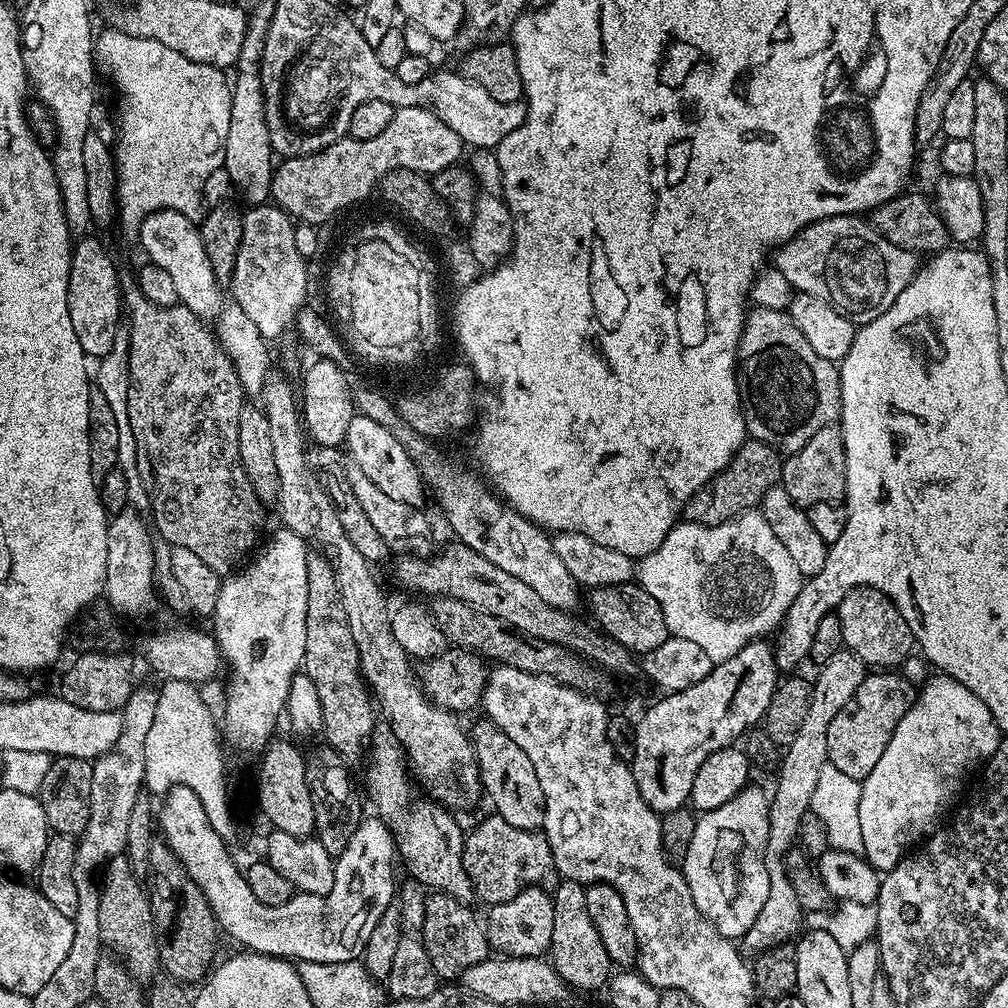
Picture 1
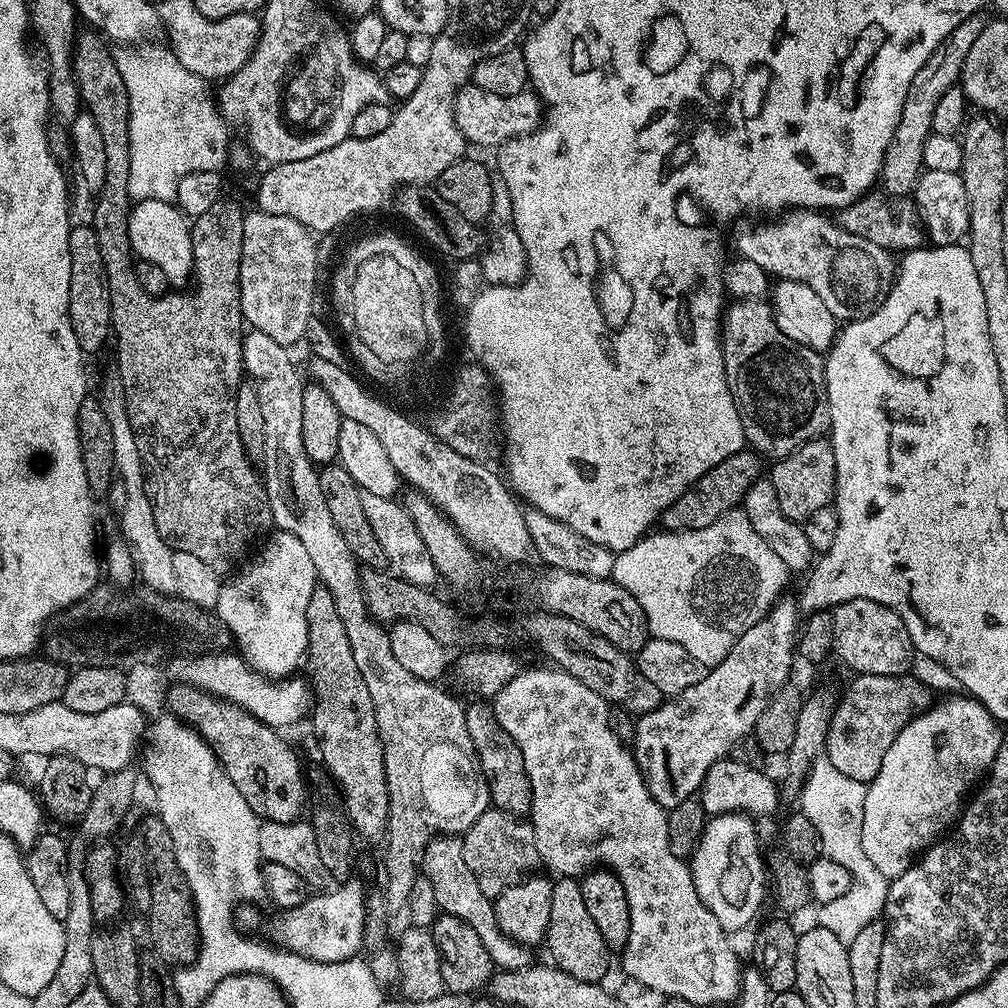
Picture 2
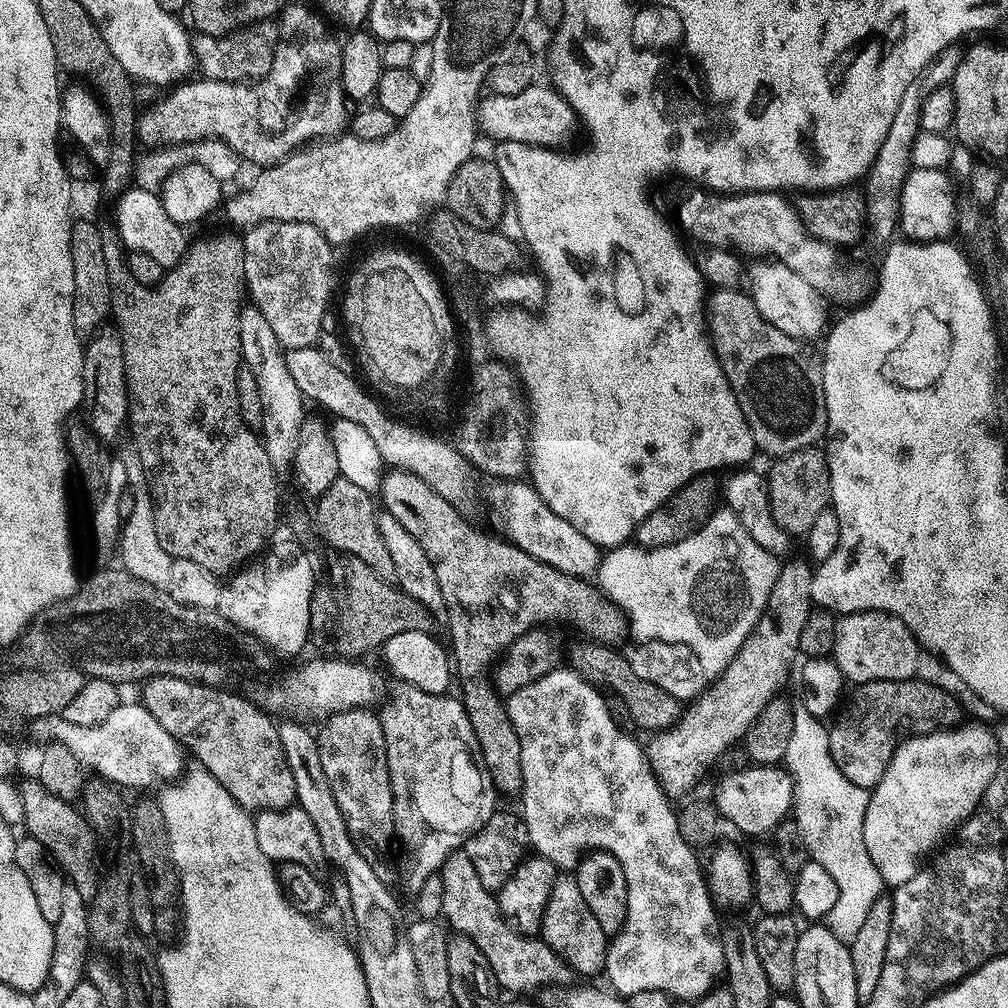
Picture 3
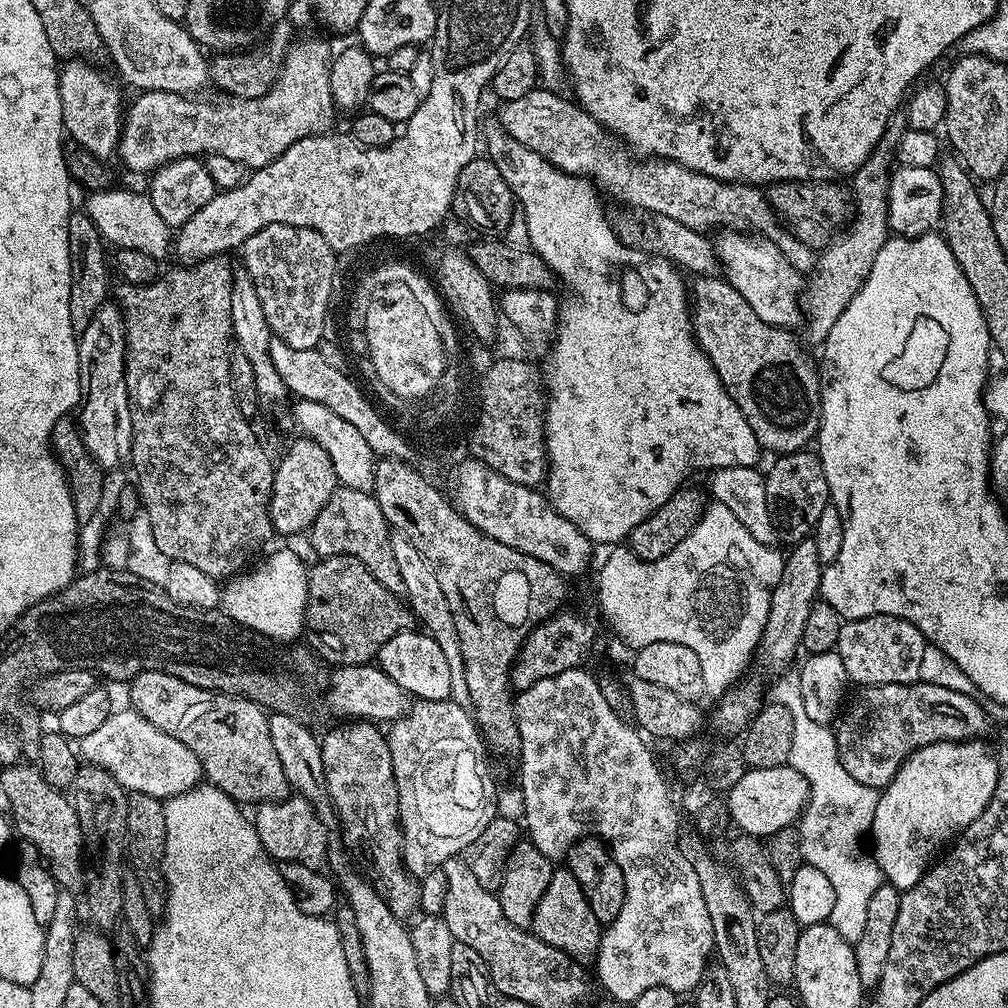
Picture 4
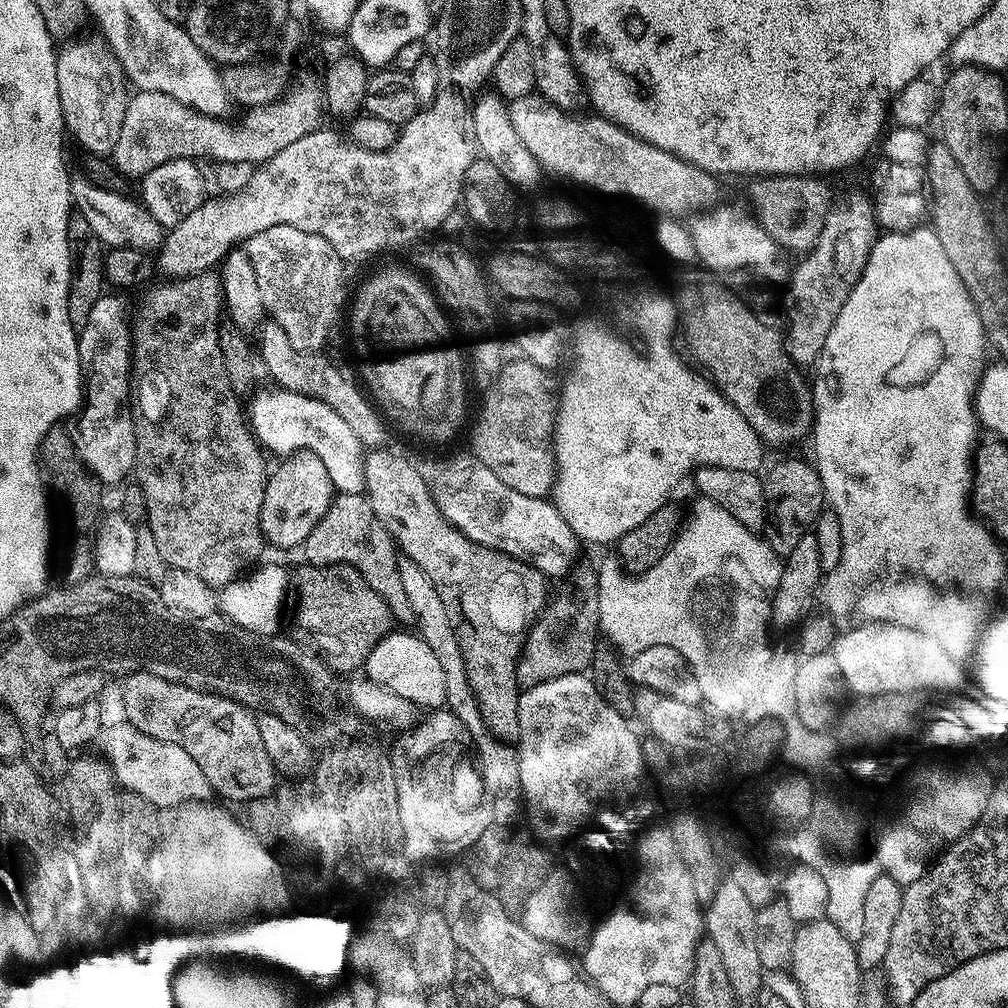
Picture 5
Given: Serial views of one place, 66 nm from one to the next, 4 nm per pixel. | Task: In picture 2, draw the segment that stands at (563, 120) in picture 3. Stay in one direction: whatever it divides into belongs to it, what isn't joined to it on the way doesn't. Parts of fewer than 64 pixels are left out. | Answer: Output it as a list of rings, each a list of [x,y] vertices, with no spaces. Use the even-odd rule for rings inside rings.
[[[474,83],[460,89],[454,101],[456,109],[456,125],[469,145],[481,144],[488,148],[499,146],[508,140],[525,136],[536,131],[542,124],[542,101],[535,91],[525,90],[518,94],[503,96],[490,94],[490,90],[482,90]]]

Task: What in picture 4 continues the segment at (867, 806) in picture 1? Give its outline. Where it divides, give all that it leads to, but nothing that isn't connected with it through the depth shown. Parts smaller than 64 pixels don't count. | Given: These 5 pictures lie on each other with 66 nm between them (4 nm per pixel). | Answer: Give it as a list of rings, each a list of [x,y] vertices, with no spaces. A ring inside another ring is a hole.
[[[980,738],[939,740],[903,757],[900,767],[892,775],[892,781],[879,793],[870,829],[870,852],[887,883],[901,890],[913,888],[928,871],[937,853],[949,843],[948,838],[969,828],[978,814],[986,810],[996,789],[1002,764],[996,761],[997,753],[992,753],[982,741]]]

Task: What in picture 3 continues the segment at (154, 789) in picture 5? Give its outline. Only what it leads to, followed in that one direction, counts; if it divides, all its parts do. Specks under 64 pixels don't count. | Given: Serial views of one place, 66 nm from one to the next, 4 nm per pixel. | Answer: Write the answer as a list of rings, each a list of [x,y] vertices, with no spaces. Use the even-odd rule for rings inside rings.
[[[121,702],[119,706],[102,722],[92,726],[80,726],[59,715],[52,715],[35,721],[37,728],[49,741],[66,746],[78,758],[85,769],[92,768],[97,777],[103,778],[121,789],[148,788],[159,780],[173,781],[182,770],[184,758],[180,741],[162,730],[158,718],[150,714],[143,703],[128,704]]]

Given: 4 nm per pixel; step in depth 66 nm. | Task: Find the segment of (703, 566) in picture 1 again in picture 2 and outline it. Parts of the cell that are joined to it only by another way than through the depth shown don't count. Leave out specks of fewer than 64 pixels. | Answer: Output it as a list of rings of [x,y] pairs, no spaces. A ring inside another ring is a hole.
[[[742,510],[725,513],[705,529],[656,531],[616,556],[611,579],[638,598],[648,618],[648,629],[655,639],[686,646],[686,650],[706,666],[722,662],[734,642],[781,599],[783,592],[780,591],[790,579],[786,562],[778,558]]]

